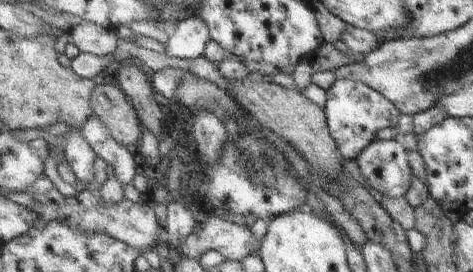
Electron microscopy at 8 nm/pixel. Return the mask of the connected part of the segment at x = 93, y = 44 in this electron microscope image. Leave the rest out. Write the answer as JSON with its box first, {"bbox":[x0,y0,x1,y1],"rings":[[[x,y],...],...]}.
{"bbox":[70,21,120,57],"rings":[[[82,21],[70,29],[70,41],[80,52],[91,53],[98,57],[112,55],[116,42],[120,40],[112,29]]]}

